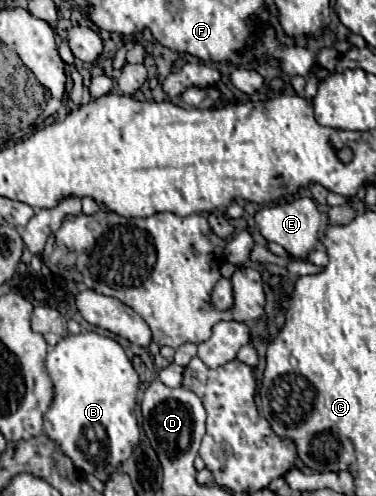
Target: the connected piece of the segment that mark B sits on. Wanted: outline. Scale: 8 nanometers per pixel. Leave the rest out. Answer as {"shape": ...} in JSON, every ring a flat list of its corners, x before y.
{"shape":[[80,332,64,336,54,348,50,348,46,368,54,382,54,402,44,416,46,434,64,450,66,456,72,458,76,468,82,472,94,472,104,480,104,476,108,476,112,468,118,468,140,442,140,427,135,416,138,374,132,368,132,362,116,340,96,332]]}

